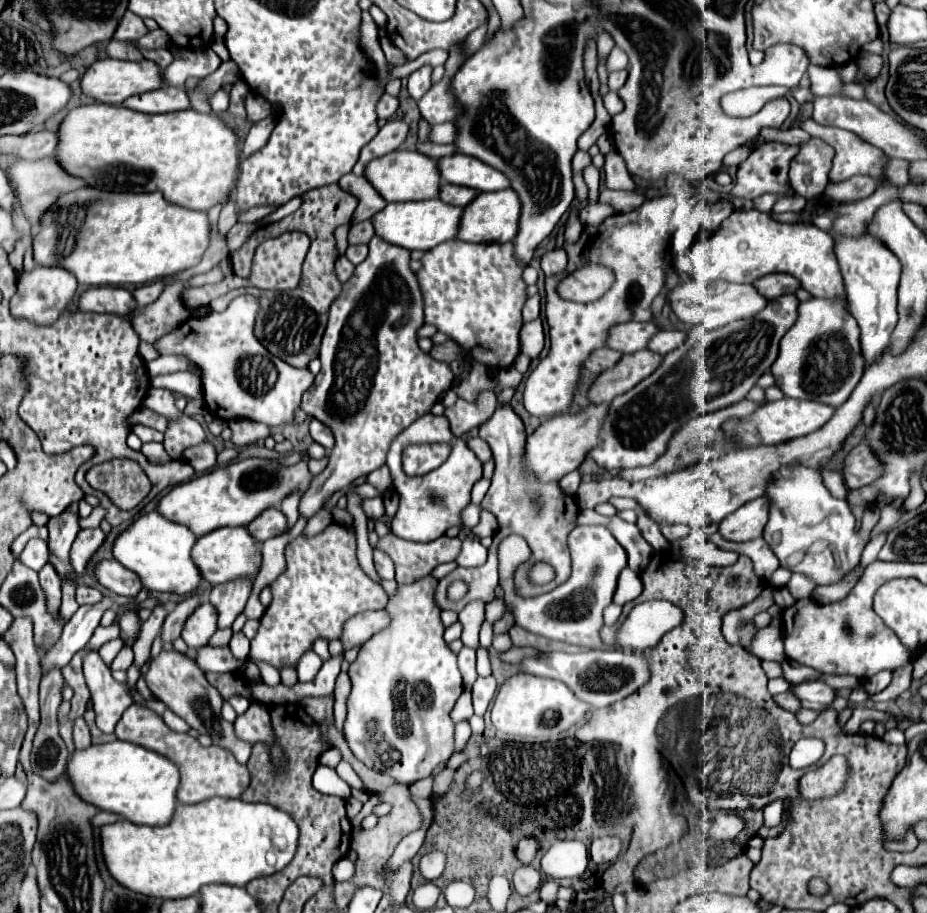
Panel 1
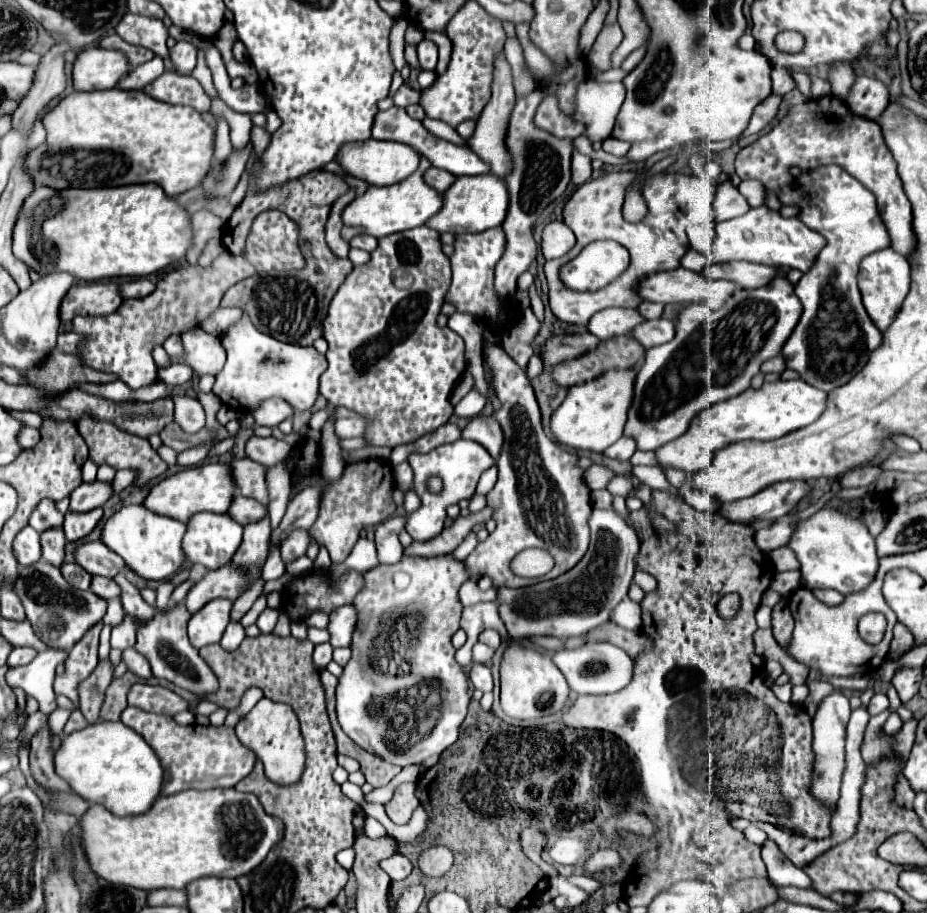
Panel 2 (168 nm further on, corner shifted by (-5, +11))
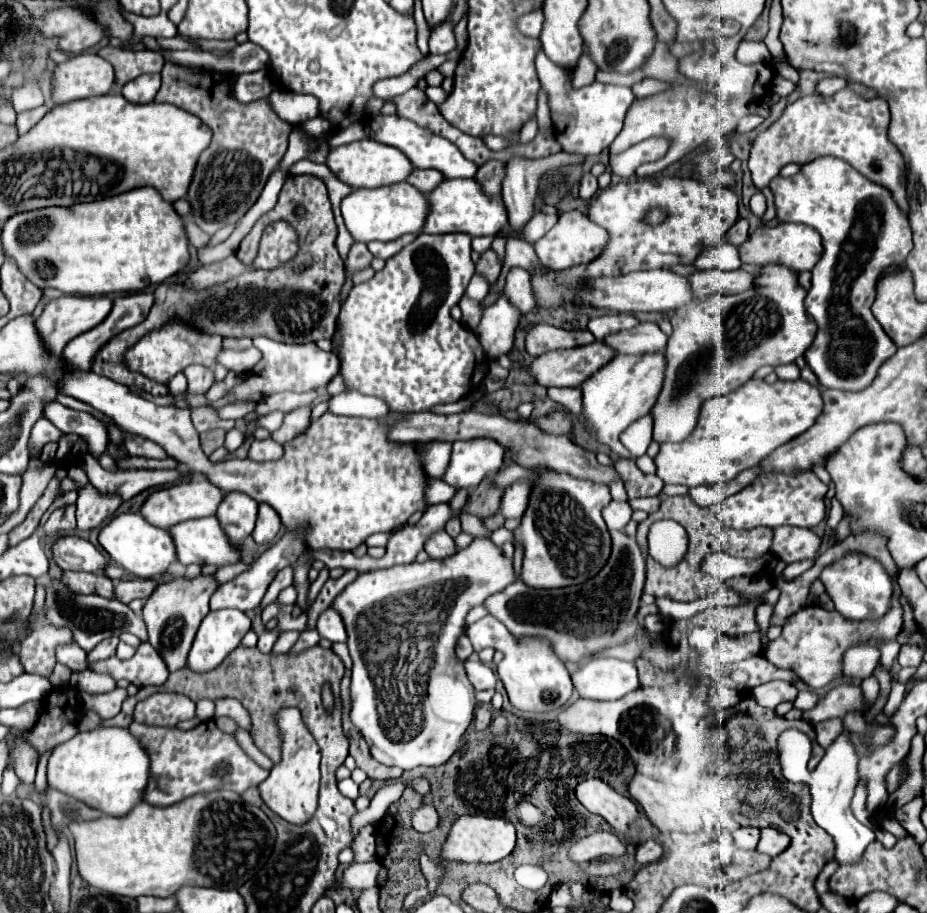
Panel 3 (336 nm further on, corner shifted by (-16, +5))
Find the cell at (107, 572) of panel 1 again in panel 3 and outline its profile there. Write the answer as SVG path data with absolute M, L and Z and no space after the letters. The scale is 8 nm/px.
M68 534L56 540L54 548L54 560L62 570L82 570L92 574L102 574L108 566L106 558L98 548L94 548L88 540Z

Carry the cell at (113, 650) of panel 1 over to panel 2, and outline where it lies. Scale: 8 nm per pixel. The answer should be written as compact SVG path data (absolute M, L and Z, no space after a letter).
M101 662L93 674L89 674L89 678L85 678L79 686L79 708L83 712L83 716L89 720L89 724L95 724L99 720L99 710L103 706L103 698L105 698L105 690L111 684L111 676L113 676L113 668L111 662Z

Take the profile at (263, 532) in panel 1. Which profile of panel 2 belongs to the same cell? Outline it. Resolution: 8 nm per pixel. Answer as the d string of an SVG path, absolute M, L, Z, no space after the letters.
M235 494L235 498L233 498L227 514L229 514L235 522L239 522L239 524L251 524L251 522L261 520L261 516L267 514L267 508L261 506L261 504L259 504L257 500L253 500L253 498L245 498L245 496L241 496L241 494Z

